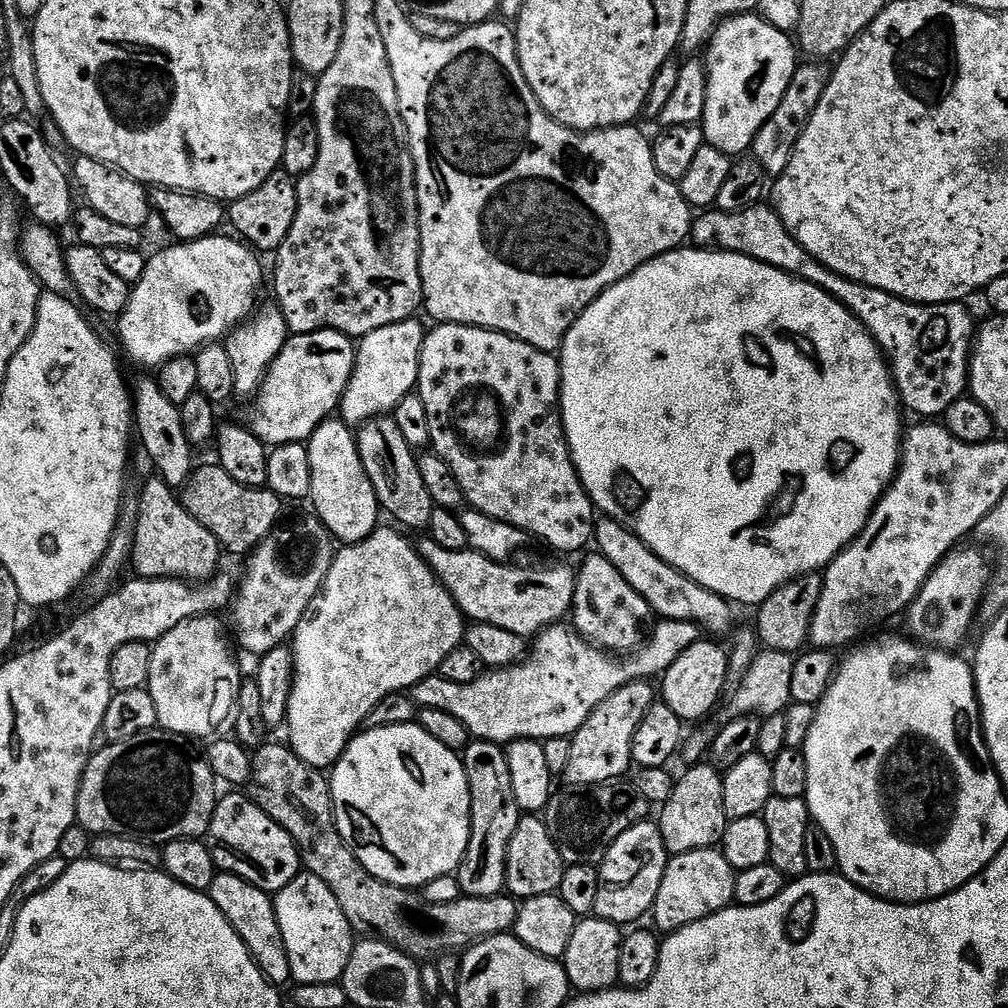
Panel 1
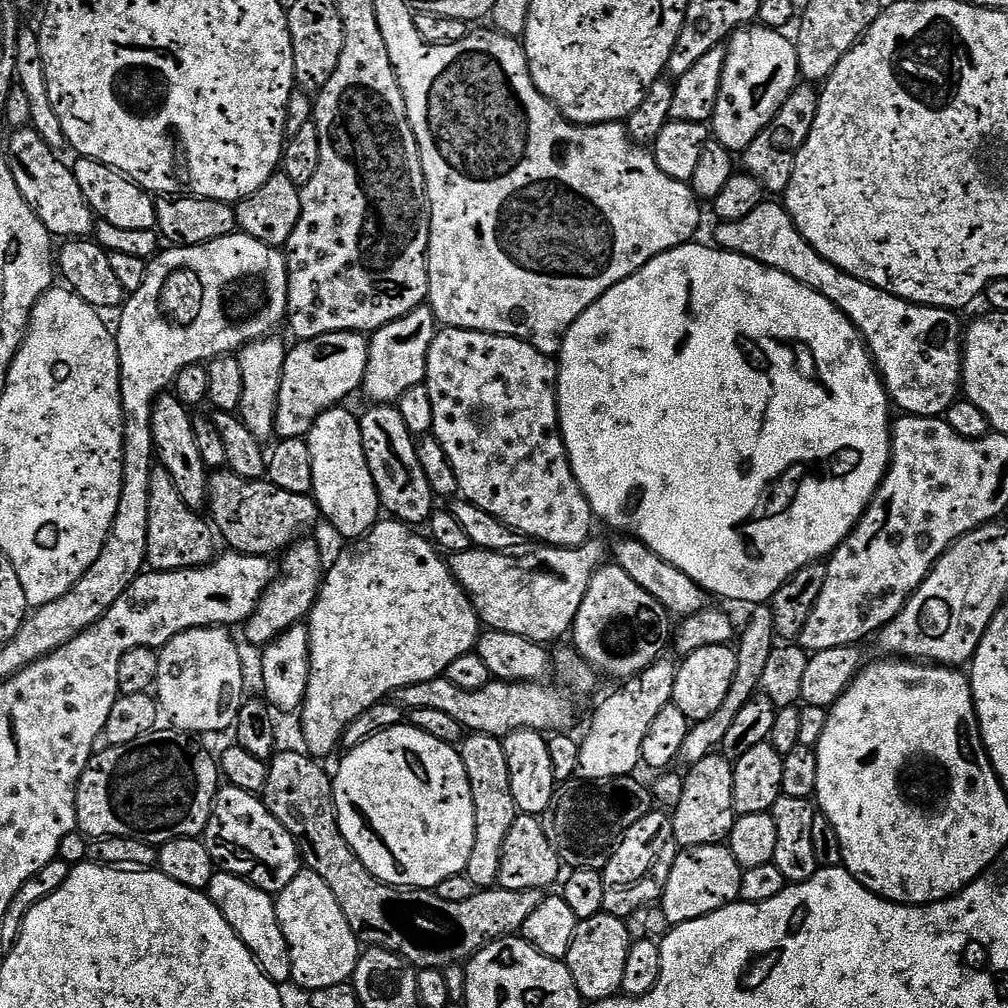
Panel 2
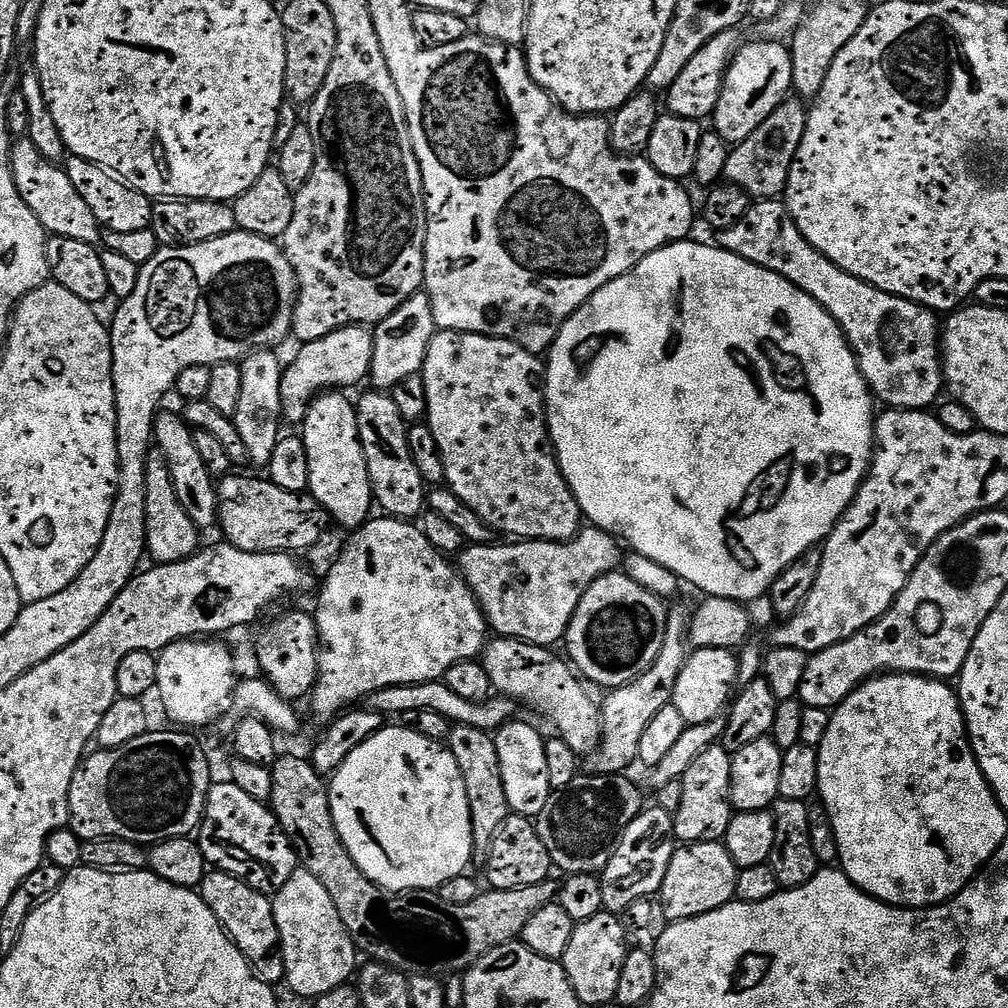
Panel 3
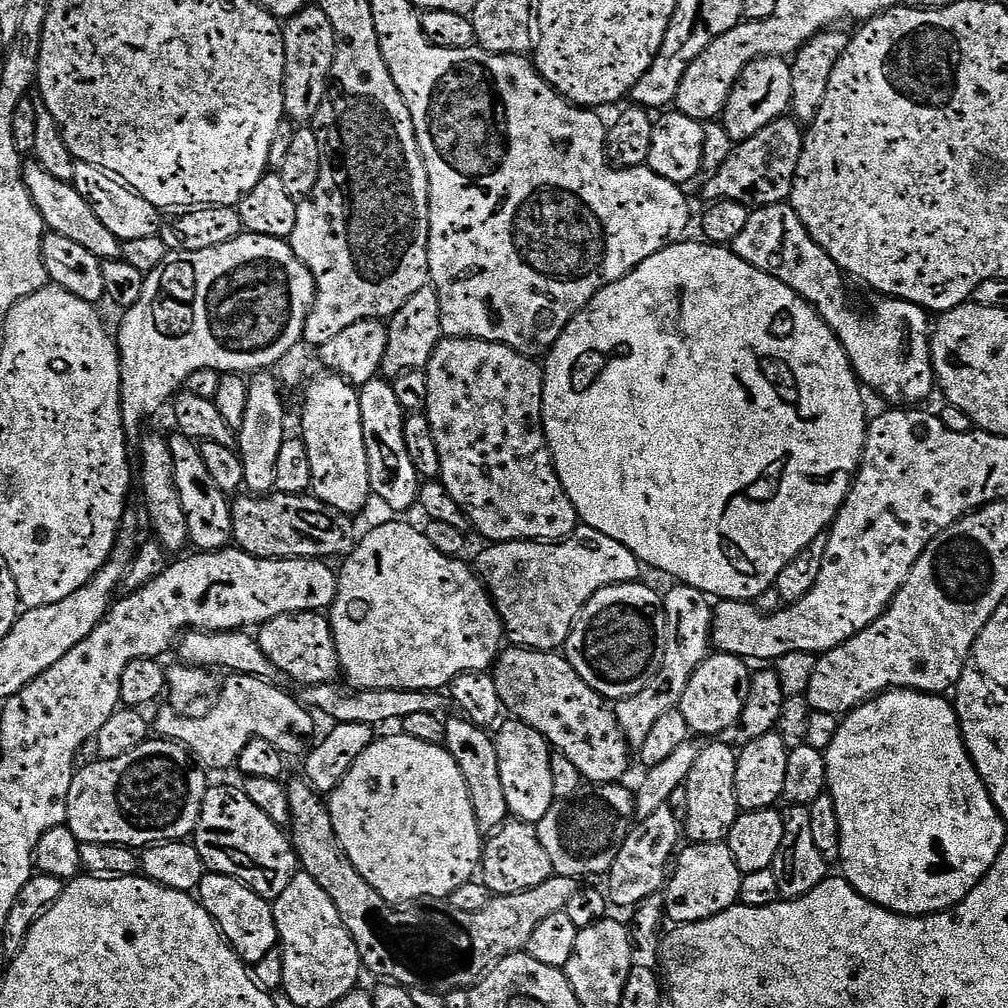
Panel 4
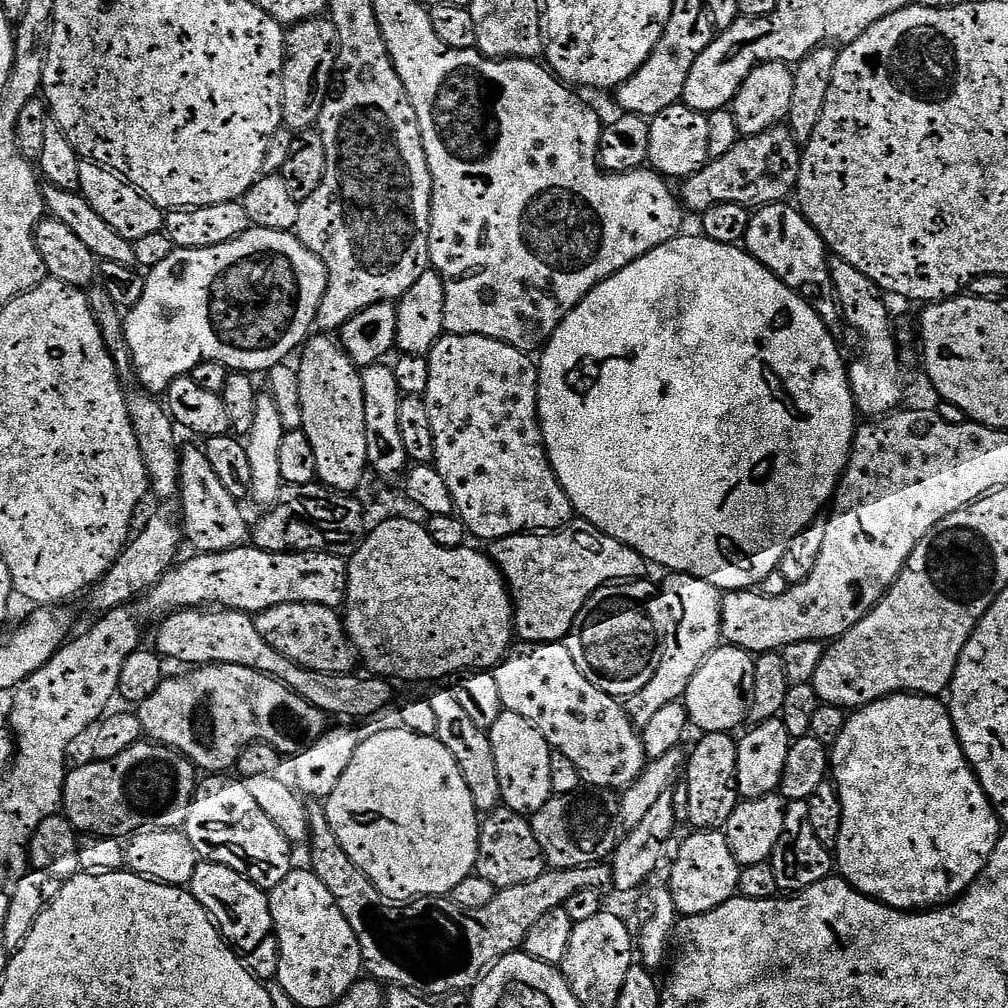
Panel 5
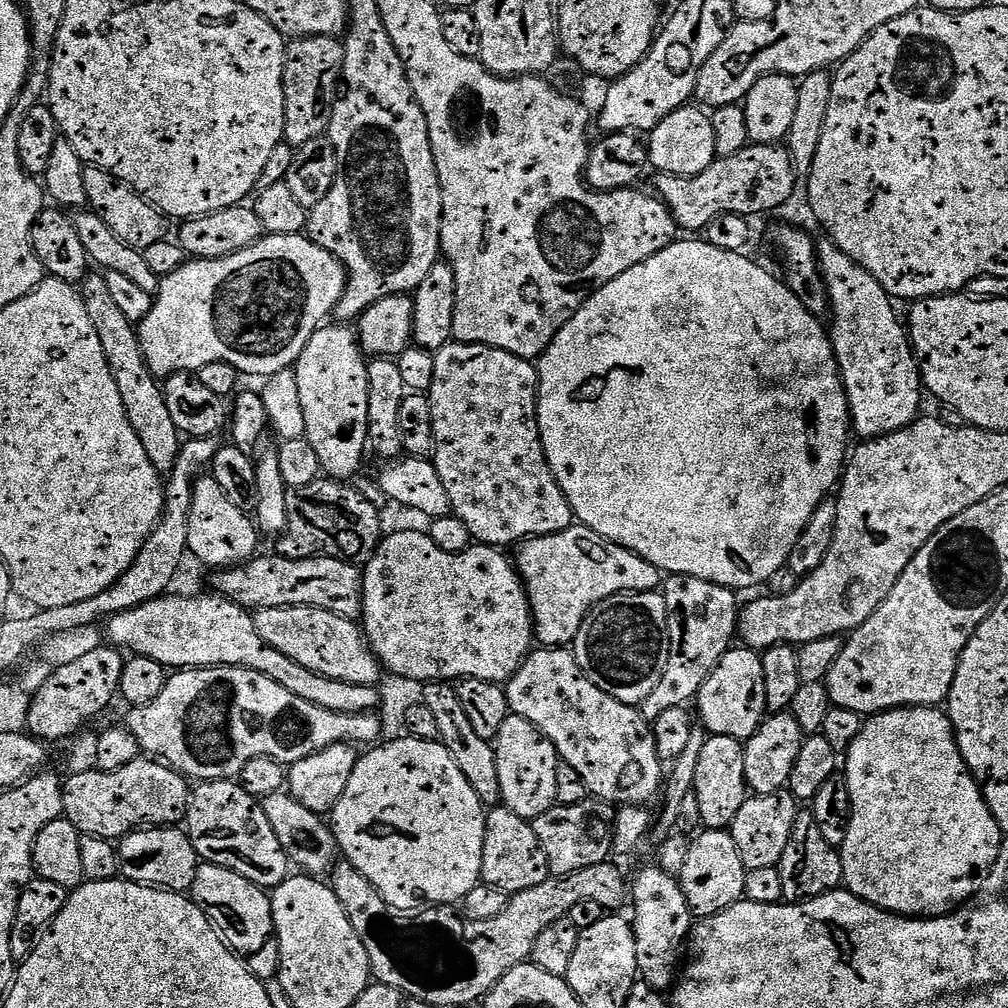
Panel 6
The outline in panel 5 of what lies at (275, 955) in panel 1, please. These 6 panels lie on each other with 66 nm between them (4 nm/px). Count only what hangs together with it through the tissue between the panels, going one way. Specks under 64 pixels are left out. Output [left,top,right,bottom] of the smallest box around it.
[190,862,273,953]

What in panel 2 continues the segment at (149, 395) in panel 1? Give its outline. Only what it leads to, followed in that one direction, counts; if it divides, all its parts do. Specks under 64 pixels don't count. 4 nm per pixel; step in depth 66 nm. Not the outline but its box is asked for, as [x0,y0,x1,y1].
[152,394,209,510]

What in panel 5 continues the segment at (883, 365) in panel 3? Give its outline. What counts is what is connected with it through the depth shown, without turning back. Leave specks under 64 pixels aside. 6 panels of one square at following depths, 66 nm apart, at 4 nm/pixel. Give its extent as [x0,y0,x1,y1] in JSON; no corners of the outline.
[743,203,833,297]

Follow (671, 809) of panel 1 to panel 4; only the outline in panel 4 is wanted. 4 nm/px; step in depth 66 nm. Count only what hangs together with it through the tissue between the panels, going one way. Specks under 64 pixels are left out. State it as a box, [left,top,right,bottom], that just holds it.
[686,742,738,844]

